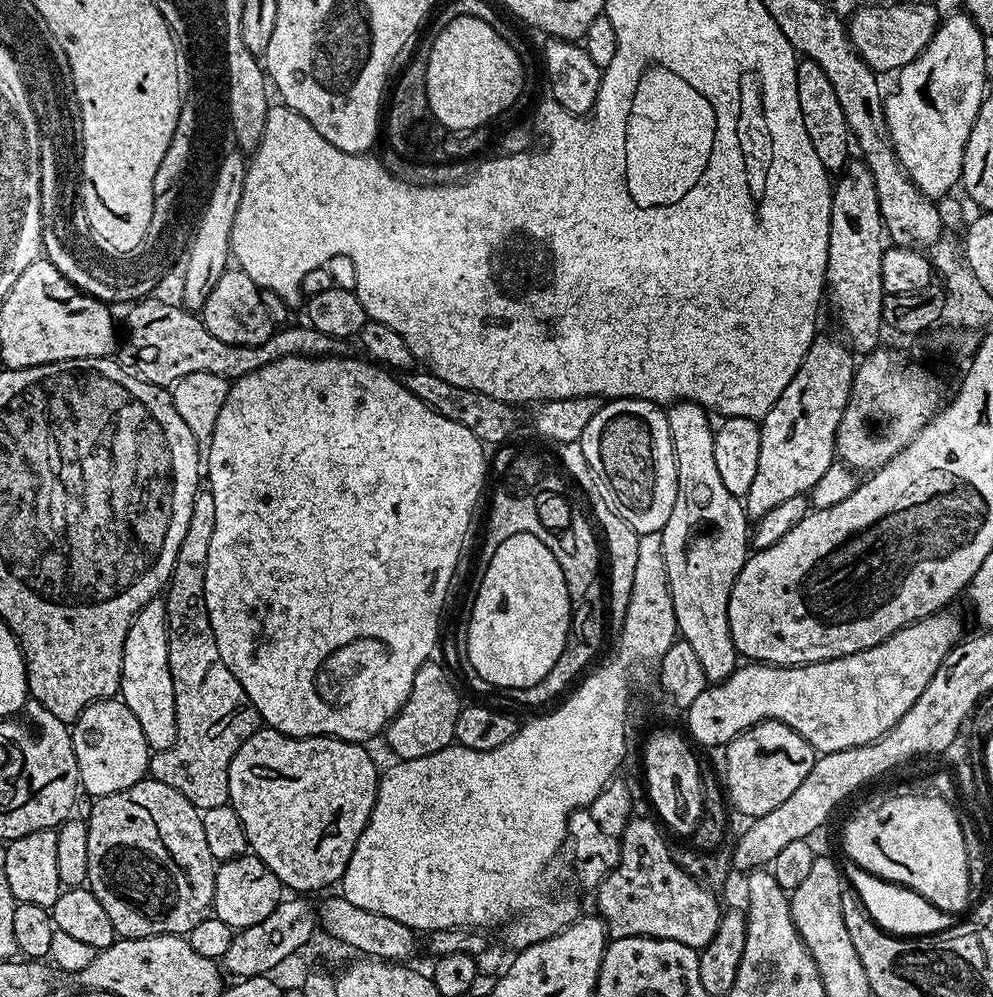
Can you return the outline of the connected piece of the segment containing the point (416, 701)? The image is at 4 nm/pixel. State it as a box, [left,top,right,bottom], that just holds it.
[386,662,462,760]

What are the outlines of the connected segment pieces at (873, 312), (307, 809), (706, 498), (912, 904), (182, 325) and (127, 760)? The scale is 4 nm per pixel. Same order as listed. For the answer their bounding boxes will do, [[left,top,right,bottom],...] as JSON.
[[825,159,884,354],[228,727,378,894],[658,400,750,685],[842,860,955,936],[118,298,349,386],[70,698,150,798]]

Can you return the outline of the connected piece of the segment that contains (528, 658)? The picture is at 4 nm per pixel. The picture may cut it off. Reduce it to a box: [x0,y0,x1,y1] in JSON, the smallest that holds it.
[466,534,572,688]

